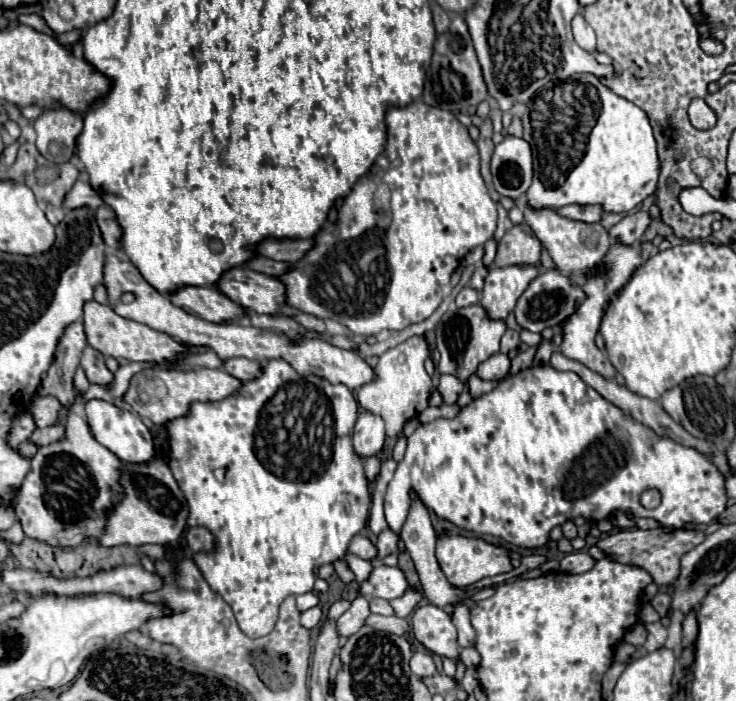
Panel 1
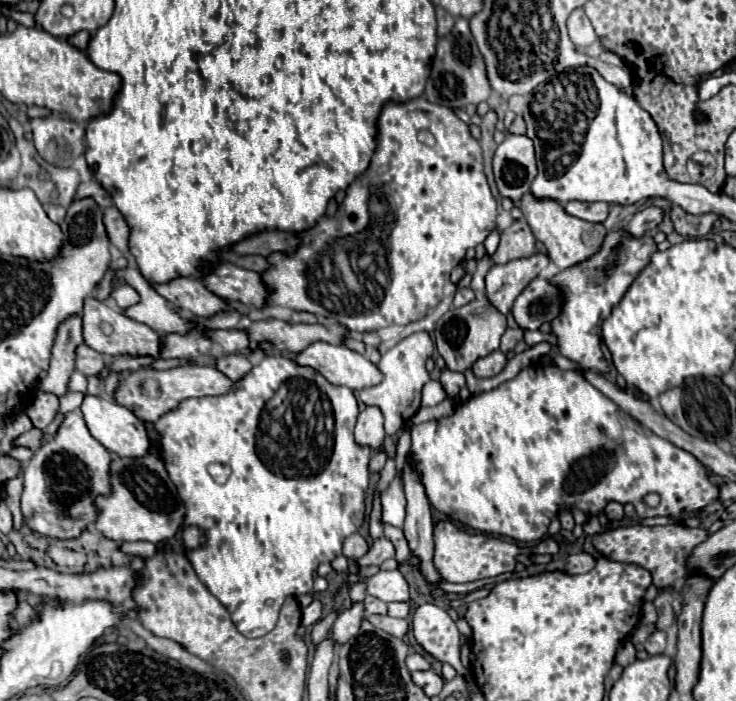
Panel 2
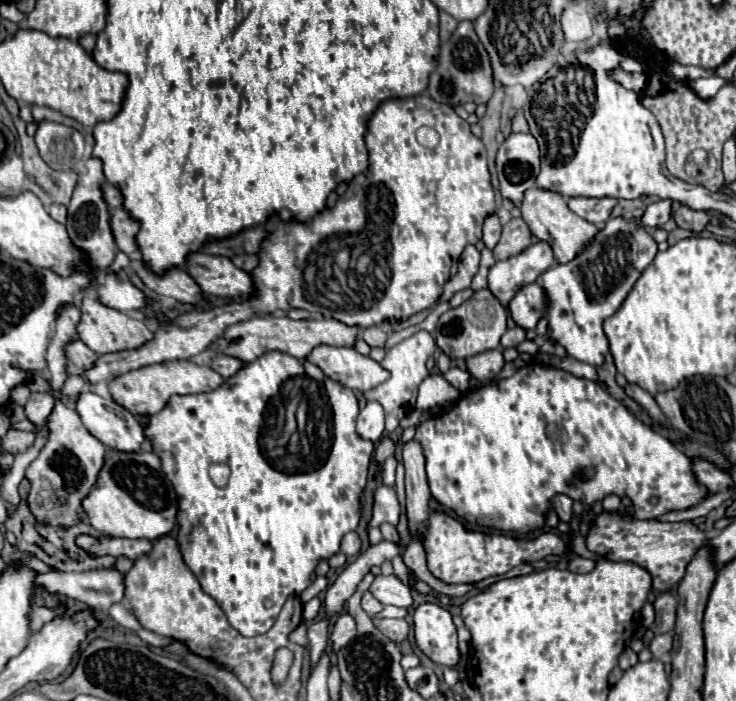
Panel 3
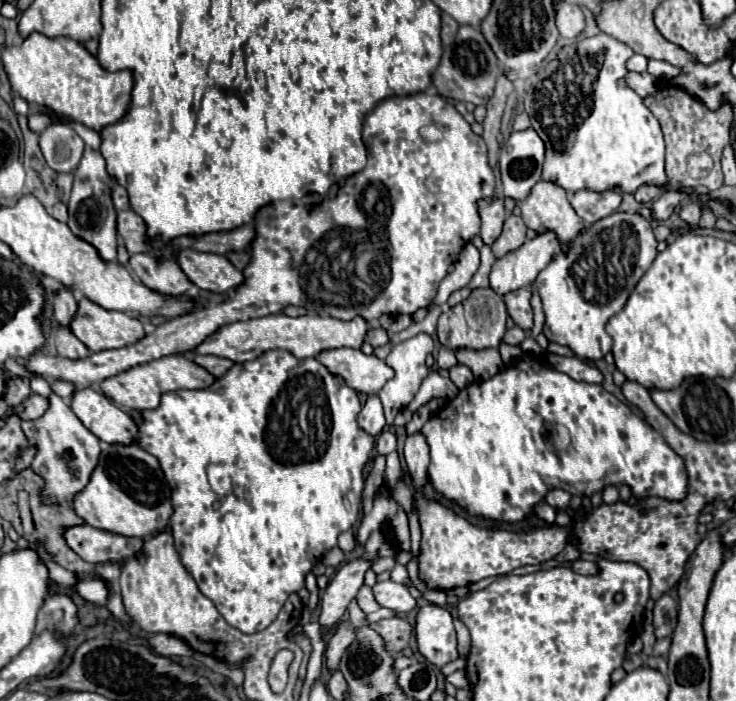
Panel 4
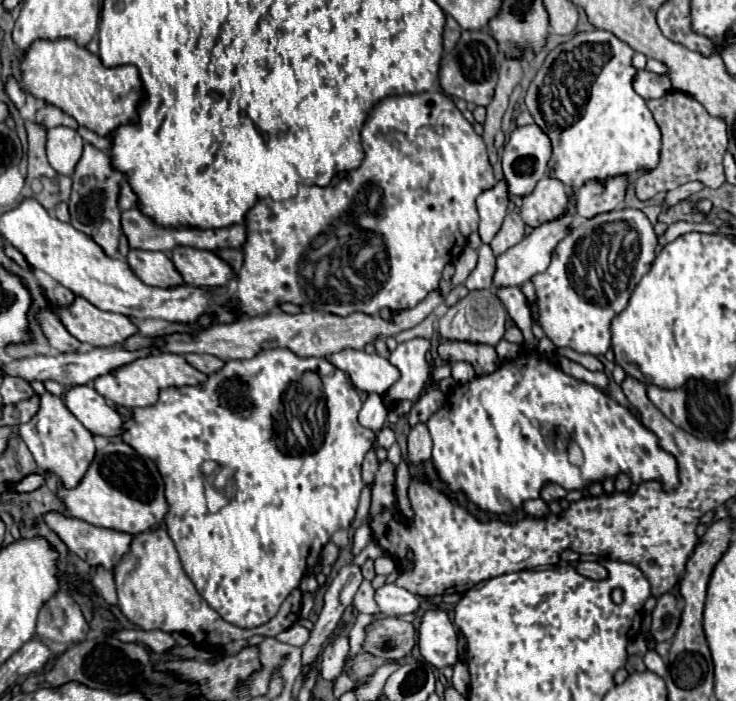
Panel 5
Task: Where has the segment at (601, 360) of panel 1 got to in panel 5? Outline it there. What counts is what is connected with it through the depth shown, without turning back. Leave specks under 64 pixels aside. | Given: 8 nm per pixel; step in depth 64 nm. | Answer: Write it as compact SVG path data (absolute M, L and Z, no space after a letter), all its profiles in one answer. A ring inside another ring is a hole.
M622 208L604 212L594 216L592 220L584 220L582 224L574 226L564 240L552 252L552 262L546 272L532 276L532 284L536 288L536 306L538 306L538 322L544 334L558 346L558 348L572 348L580 354L602 356L610 348L610 322L618 316L634 292L640 278L650 270L654 260L656 248L656 232L652 222L646 218L642 210L636 208Z

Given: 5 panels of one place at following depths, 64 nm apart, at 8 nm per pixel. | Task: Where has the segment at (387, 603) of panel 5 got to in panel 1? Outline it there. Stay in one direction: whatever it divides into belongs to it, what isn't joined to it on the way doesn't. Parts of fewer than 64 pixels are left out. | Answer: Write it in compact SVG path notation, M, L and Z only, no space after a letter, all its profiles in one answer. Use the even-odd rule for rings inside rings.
M376 564L370 578L360 584L360 592L364 596L378 596L384 600L394 600L404 596L408 590L408 582L400 568L390 568L384 564Z

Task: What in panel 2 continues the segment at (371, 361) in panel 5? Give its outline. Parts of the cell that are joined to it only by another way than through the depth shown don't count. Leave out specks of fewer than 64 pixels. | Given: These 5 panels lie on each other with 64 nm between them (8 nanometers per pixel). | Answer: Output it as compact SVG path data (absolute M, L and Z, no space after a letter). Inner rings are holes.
M314 342L304 352L292 354L292 358L300 366L312 366L328 382L346 386L350 390L364 390L384 380L384 374L376 364L346 346Z

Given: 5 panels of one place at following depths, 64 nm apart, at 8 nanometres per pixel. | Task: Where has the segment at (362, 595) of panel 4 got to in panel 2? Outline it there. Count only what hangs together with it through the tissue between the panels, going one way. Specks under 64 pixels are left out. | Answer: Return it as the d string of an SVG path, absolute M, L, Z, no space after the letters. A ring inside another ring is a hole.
M366 596L364 598L364 612L366 612L366 616L370 616L370 614L386 614L386 604L382 602L382 600L376 600L374 596Z

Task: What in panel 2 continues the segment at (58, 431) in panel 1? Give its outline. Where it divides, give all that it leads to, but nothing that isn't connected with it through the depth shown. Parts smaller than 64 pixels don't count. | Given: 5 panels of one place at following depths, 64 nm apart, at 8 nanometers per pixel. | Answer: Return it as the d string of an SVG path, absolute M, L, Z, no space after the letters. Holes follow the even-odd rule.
M32 428L24 434L20 434L12 446L24 446L24 448L30 448L30 450L38 450L42 446L42 432L38 428Z

